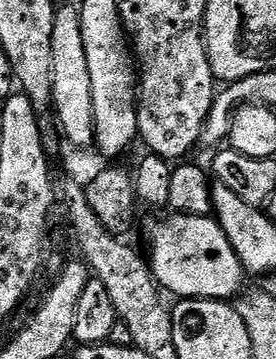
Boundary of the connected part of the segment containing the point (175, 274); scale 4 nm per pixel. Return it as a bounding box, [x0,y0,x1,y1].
[143,212,245,300]

